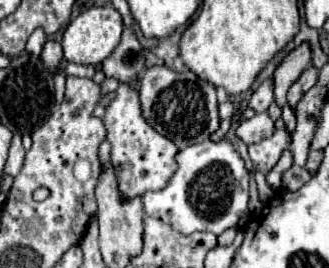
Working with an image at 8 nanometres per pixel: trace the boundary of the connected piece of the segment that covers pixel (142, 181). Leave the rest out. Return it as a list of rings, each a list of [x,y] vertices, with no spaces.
[[[121,84],[117,90],[115,100],[107,106],[107,114],[103,118],[107,128],[107,140],[111,142],[111,162],[117,168],[119,178],[119,190],[125,198],[141,196],[147,190],[161,190],[171,180],[171,176],[177,170],[175,154],[177,146],[157,134],[141,116],[137,90],[129,84]]]

